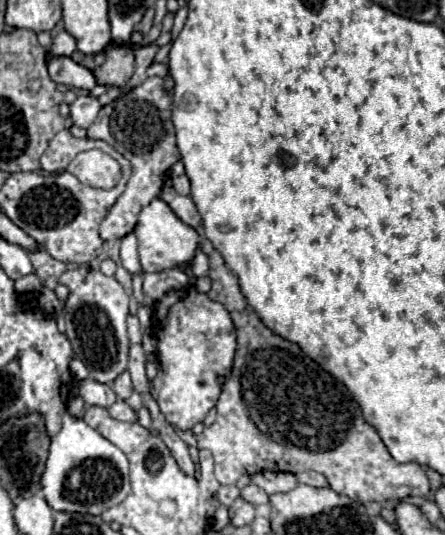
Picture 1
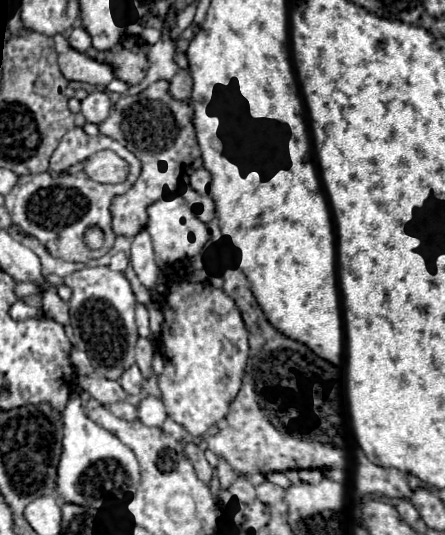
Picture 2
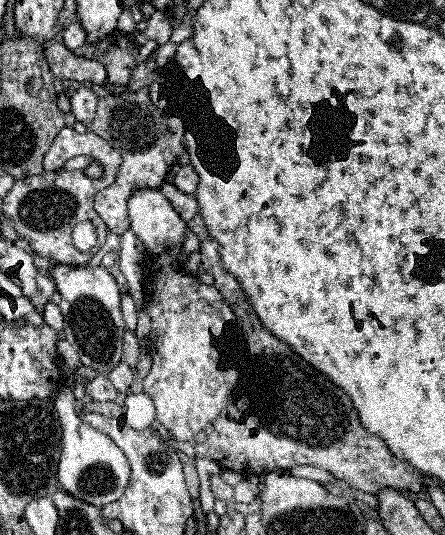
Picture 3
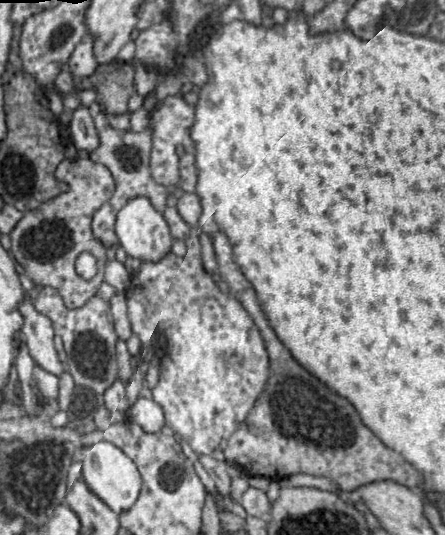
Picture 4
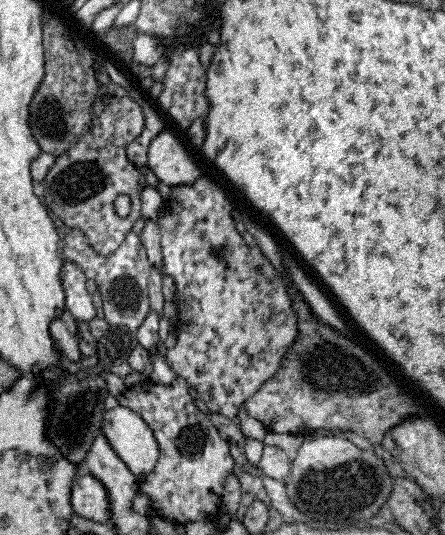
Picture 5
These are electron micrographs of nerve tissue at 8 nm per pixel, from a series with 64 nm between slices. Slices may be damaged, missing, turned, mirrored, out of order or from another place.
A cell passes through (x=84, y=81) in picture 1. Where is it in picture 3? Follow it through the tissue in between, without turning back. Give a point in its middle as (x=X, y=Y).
(x=67, y=67)

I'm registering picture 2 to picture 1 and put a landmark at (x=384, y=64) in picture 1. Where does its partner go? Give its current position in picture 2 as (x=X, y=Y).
(x=370, y=65)

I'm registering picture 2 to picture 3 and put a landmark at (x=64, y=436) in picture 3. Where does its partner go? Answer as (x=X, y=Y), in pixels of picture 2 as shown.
(x=70, y=435)

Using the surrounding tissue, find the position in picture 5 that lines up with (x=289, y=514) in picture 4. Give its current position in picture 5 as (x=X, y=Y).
(x=312, y=472)

